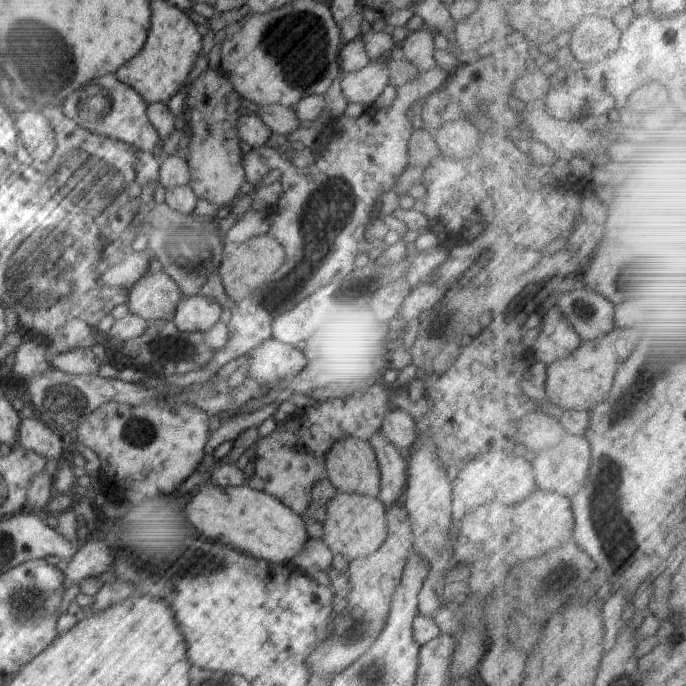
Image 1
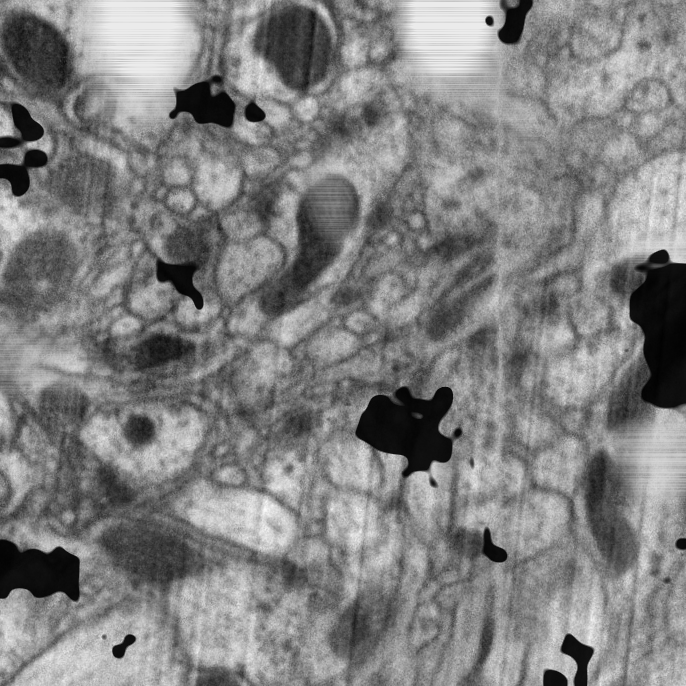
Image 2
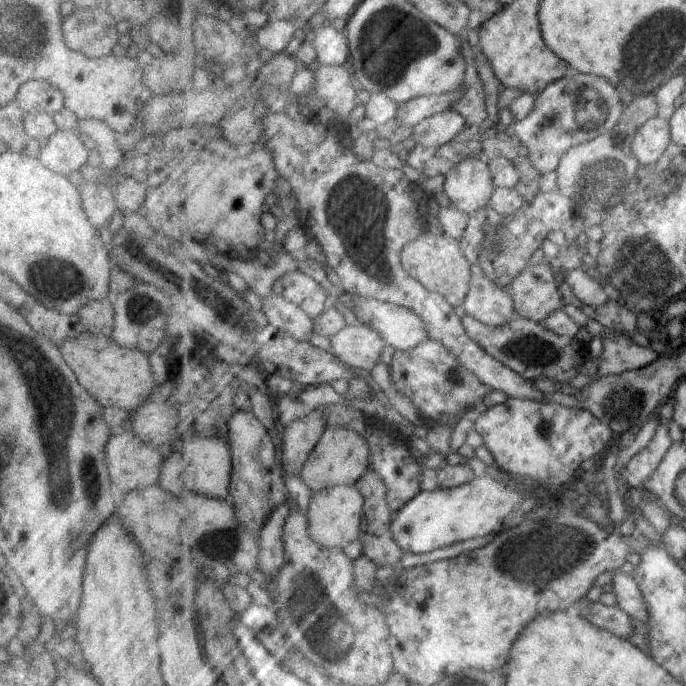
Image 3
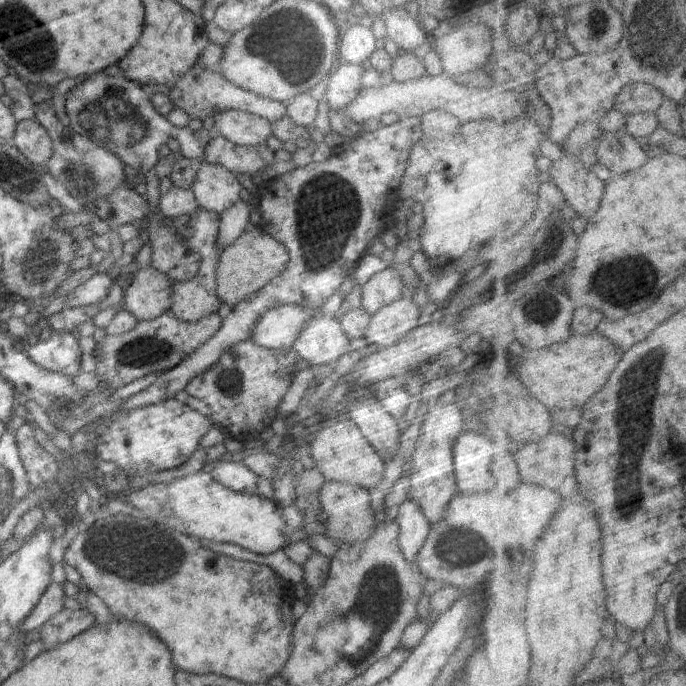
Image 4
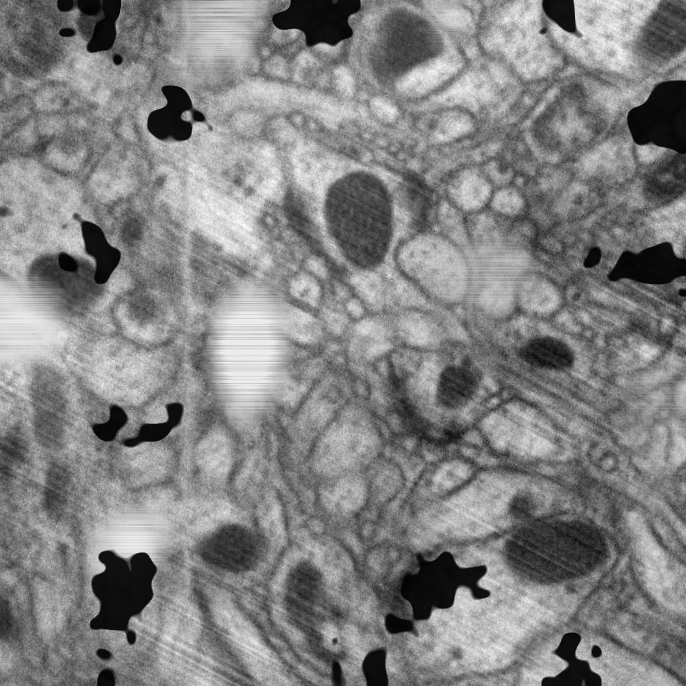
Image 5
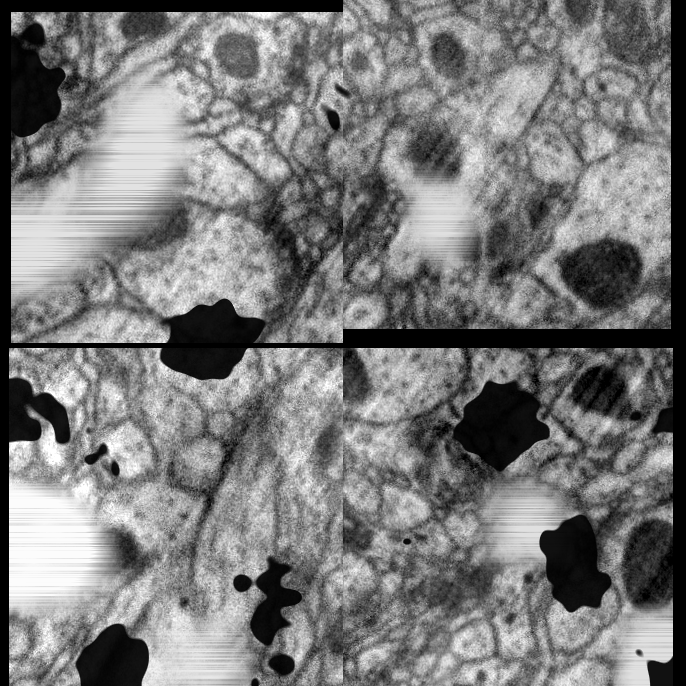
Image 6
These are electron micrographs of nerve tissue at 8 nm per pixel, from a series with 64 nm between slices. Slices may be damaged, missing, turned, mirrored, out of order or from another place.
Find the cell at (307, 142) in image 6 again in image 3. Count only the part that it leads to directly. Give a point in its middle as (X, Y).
(377, 510)

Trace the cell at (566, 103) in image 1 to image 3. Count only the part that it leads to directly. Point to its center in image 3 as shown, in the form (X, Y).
(18, 34)

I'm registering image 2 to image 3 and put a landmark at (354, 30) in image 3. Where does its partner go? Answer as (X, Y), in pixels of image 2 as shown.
(331, 30)

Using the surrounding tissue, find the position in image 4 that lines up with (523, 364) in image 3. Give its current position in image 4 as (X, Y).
(162, 364)

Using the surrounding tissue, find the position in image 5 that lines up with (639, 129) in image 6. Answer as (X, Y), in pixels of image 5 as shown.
(31, 144)

